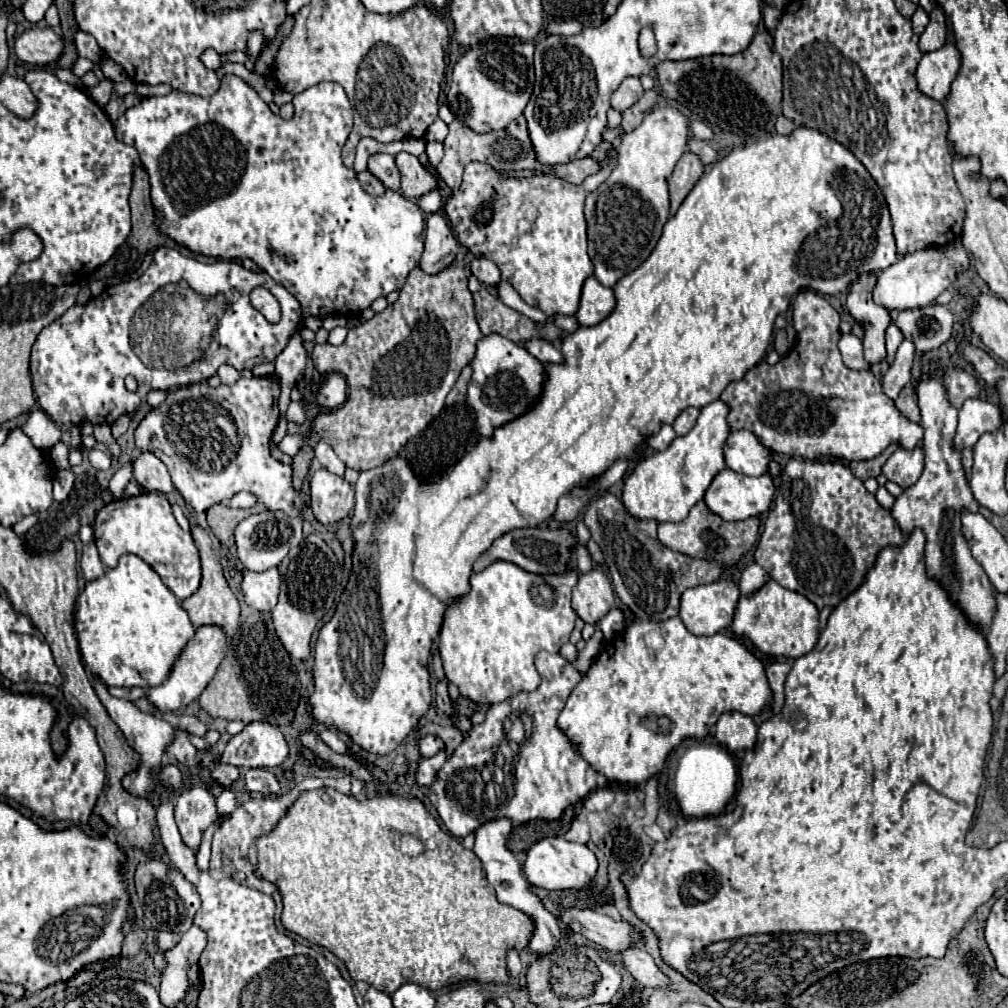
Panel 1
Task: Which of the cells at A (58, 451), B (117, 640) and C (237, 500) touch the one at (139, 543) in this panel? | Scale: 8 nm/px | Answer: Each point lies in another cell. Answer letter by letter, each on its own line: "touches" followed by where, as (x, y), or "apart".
A: apart
B: touches (152, 568)
C: apart

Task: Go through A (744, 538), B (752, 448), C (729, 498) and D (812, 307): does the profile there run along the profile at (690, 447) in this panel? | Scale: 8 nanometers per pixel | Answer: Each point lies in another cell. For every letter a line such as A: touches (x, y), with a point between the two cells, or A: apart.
A: touches (685, 518)
B: touches (722, 450)
C: touches (712, 481)
D: touches (727, 413)

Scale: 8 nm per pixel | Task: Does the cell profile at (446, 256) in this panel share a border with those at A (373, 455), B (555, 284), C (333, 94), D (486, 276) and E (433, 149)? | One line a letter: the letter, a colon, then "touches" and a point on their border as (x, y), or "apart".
A: touches (435, 272)
B: touches (451, 228)
C: touches (423, 241)
D: apart
E: apart

